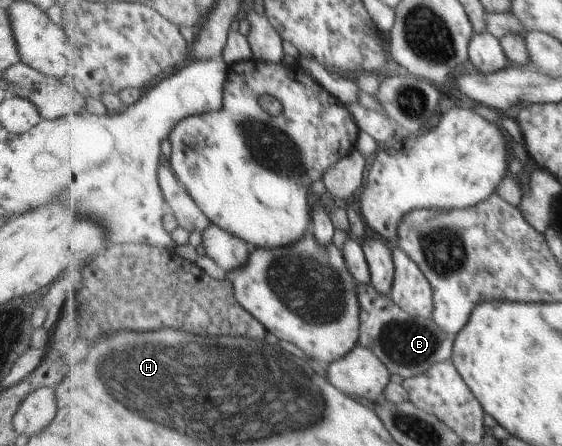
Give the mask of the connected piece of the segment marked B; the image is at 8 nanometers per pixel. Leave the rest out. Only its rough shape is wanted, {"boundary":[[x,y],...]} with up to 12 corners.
{"boundary":[[358,284],[359,343],[404,379],[452,359],[456,337]]}

